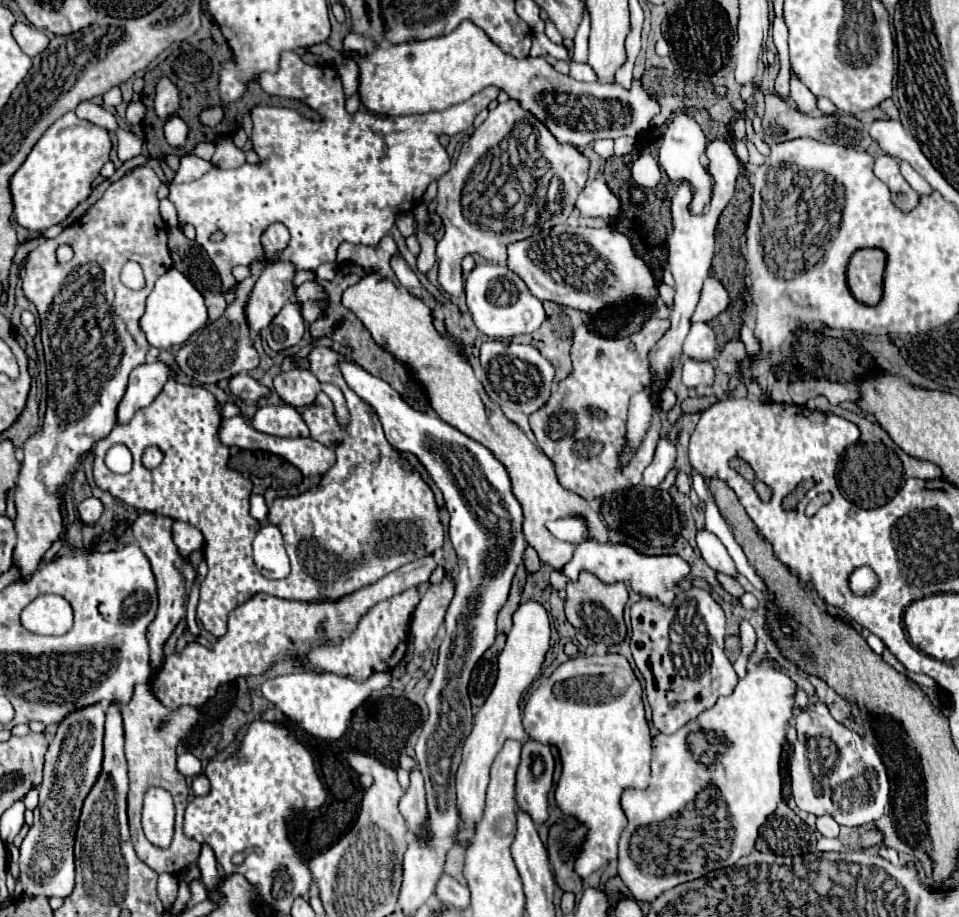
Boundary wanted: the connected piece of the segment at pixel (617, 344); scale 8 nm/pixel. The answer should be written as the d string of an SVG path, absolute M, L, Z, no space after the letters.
M641 323L641 329L637 329L637 333L629 333L629 337L601 337L590 330L587 325L579 326L573 332L571 346L571 357L573 357L573 367L575 367L573 373L559 383L559 389L551 395L549 405L545 405L545 409L539 409L537 413L529 415L529 425L537 439L537 445L557 465L557 477L561 485L565 485L565 489L575 491L589 503L601 499L607 493L637 485L641 481L641 473L653 461L653 453L659 441L659 427L661 427L657 411L653 415L653 425L649 427L649 433L645 435L645 441L641 443L641 449L637 451L633 461L629 461L629 465L625 467L625 475L617 471L617 455L625 441L623 435L625 435L625 417L627 417L629 397L649 383L651 373L649 373L647 353L659 341L659 337L663 337L663 333L665 333L665 325L661 327L655 325L655 329L643 329L643 323Z

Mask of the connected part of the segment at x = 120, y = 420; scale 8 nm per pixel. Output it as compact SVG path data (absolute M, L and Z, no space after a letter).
M145 363L131 371L127 391L117 407L117 425L127 425L137 409L147 407L163 389L171 375L171 367L165 363Z

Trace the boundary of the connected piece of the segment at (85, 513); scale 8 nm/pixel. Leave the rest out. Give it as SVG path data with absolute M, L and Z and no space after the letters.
M89 497L79 503L77 511L79 511L79 517L83 523L95 523L103 513L103 503L97 497Z

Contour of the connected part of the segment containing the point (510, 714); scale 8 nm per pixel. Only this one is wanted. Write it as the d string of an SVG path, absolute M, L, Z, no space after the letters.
M533 599L521 601L517 611L513 613L513 627L507 633L505 649L501 651L499 661L497 661L495 685L485 705L477 711L473 719L473 731L465 741L463 759L457 771L457 805L459 805L459 813L465 819L465 829L457 833L457 839L463 843L469 843L475 823L481 819L483 805L485 805L485 789L489 783L489 767L495 755L501 751L507 739L517 739L521 743L529 739L521 725L519 701L521 701L523 691L539 675L545 655L549 651L549 641L551 641L551 619L549 619L547 609Z

